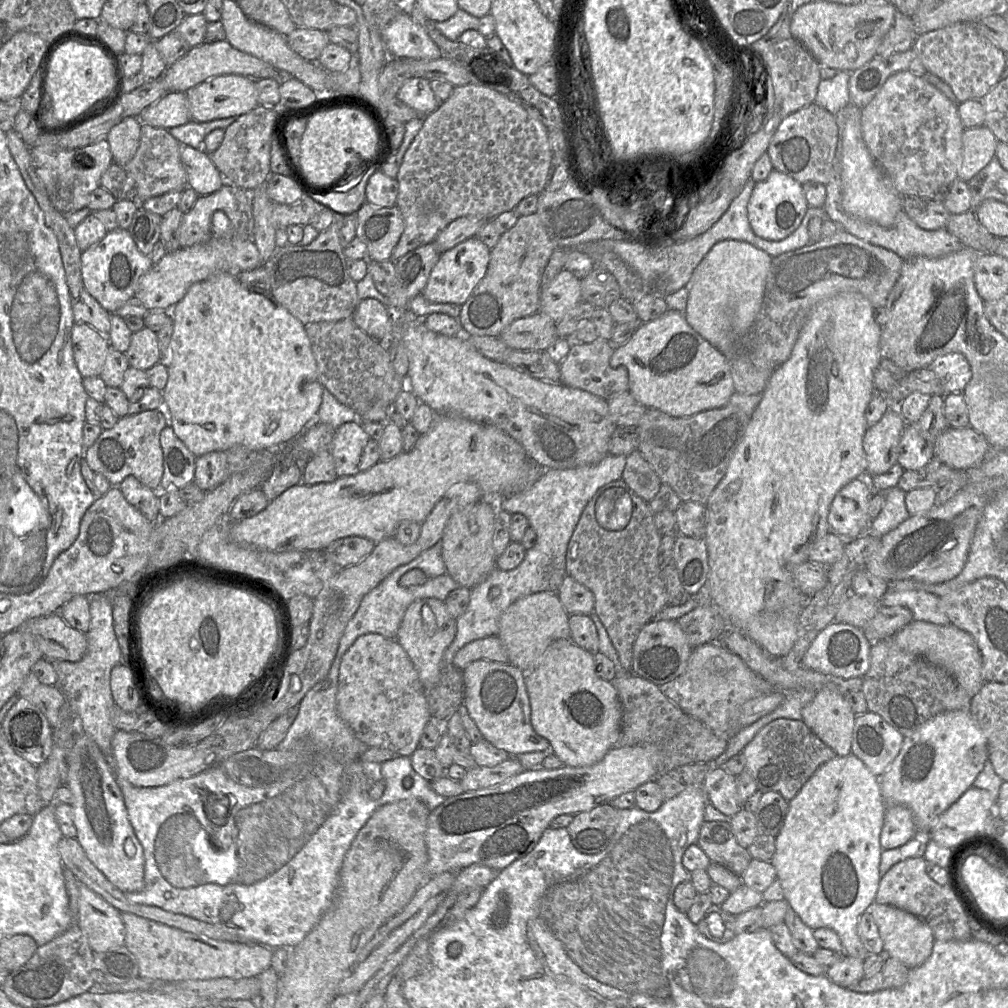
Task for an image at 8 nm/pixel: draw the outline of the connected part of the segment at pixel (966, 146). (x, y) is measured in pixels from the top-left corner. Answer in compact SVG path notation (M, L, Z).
M984 125L964 129L958 179L968 183L995 157L997 138Z

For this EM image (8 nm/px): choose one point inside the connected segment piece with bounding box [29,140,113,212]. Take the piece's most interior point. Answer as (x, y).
(80, 170)

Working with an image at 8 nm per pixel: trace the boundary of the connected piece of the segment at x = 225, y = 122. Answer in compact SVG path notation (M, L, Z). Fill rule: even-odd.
M228 117L204 123L190 121L187 124L167 129L167 131L180 144L186 144L195 149L202 149L204 138L211 131L226 129L237 119L238 117Z

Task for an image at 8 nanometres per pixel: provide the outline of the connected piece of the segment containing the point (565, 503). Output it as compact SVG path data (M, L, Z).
M608 454L599 462L591 465L562 469L546 469L542 477L530 488L520 493L506 496L498 501L498 510L506 511L511 515L520 513L527 518L529 526L536 532L536 543L531 549L526 550L525 557L518 567L510 571L504 571L496 567L482 582L471 588L467 608L456 620L455 638L443 654L443 665L453 664L455 654L466 644L488 636L497 636L501 615L516 600L537 592L558 592L564 577L567 576L566 551L568 543L582 512L598 489L613 481L622 480L626 460L626 455Z

